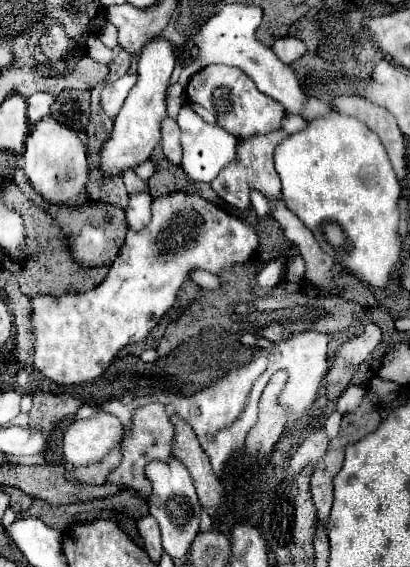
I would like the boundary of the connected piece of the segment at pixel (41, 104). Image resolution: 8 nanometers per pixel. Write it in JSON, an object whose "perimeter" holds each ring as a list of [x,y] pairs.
{"perimeter":[[[38,92],[38,94],[32,94],[26,102],[28,102],[28,120],[30,120],[30,124],[34,124],[34,122],[42,120],[44,116],[48,116],[54,96],[50,96],[46,92]]]}

